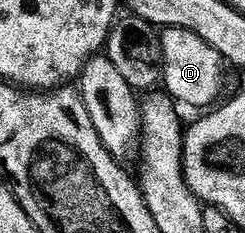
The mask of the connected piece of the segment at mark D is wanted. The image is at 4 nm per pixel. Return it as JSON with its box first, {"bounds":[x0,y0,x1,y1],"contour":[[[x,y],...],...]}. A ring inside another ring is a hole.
{"bounds":[158,27,225,109],"contour":[[[181,27],[163,28],[158,35],[158,59],[164,62],[160,67],[164,74],[163,90],[177,104],[185,103],[188,107],[208,109],[221,98],[220,86],[224,83],[225,64],[220,54],[210,45],[206,45],[206,41],[198,37],[198,33],[190,33],[190,29]]]}

